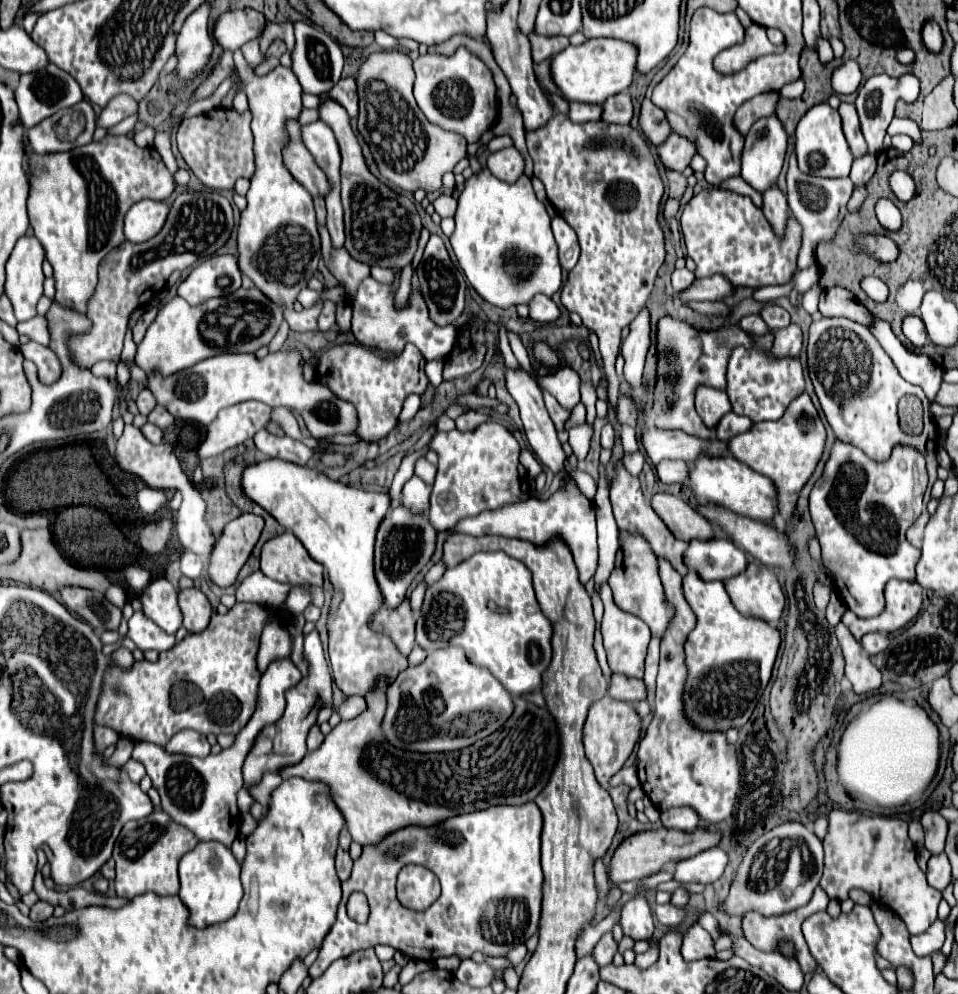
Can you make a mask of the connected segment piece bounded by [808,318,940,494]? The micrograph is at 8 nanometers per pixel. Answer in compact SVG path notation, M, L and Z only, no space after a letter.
M822 318L812 322L808 334L808 366L810 378L814 382L814 390L830 422L836 438L844 444L860 448L870 460L886 462L890 458L892 446L902 444L916 444L916 448L925 454L926 469L929 484L925 494L931 494L933 484L937 478L938 462L938 430L932 424L932 440L928 432L922 434L906 434L898 424L898 400L902 394L924 394L920 386L908 384L892 364L890 356L878 344L874 334L848 318Z

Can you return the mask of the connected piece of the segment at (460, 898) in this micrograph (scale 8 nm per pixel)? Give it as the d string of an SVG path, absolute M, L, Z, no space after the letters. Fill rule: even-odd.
M534 802L522 806L492 806L488 810L478 810L468 816L454 816L436 828L402 828L384 842L372 848L364 848L362 856L354 862L352 876L342 882L342 900L338 906L338 916L330 932L326 934L316 962L310 966L310 976L318 978L334 960L346 958L358 950L374 948L376 944L392 946L394 950L406 954L414 960L434 962L438 958L458 956L460 960L470 958L476 950L488 956L504 956L510 948L524 944L530 936L538 932L540 920L540 834L542 834L542 812ZM406 864L422 864L432 870L440 884L440 898L424 912L404 908L396 898L396 874ZM352 892L364 892L370 904L370 916L366 924L352 922L346 914L346 900Z

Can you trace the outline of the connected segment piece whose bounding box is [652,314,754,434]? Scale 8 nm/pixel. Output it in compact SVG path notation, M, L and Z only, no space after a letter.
M662 316L656 328L656 386L654 386L654 426L660 430L682 430L690 434L710 434L694 408L694 394L698 386L712 386L726 390L726 366L732 348L754 348L754 340L740 324L728 324L718 330L698 330L678 316Z

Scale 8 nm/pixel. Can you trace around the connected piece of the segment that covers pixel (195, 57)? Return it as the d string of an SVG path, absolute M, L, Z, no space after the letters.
M204 2L196 12L192 12L176 42L176 54L178 54L178 74L186 80L192 80L208 62L208 56L212 54L212 40L208 34L208 16L210 16L210 4Z

